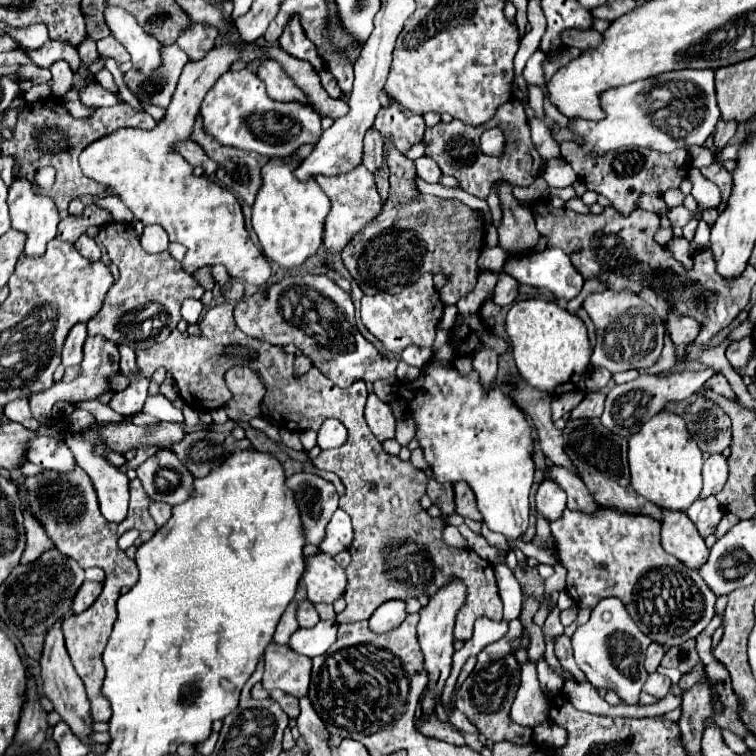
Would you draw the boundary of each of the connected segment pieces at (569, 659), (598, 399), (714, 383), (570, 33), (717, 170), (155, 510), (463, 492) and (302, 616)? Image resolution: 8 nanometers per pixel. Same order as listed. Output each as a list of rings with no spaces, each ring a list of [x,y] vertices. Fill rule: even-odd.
[[[559,636],[555,642],[555,656],[559,658],[561,666],[567,668],[569,672],[575,672],[577,664],[573,660],[573,648],[571,648],[571,638],[569,636]]]
[[[591,392],[583,398],[583,402],[573,408],[571,420],[577,418],[599,418],[603,414],[603,404],[605,404],[605,394],[603,392]]]
[[[717,374],[717,376],[713,376],[705,386],[709,386],[713,392],[717,392],[717,394],[721,394],[721,396],[725,396],[725,398],[729,398],[729,400],[737,400],[737,396],[735,396],[735,392],[731,390],[731,386],[729,386],[729,382],[727,382],[727,378],[723,376],[723,374]]]
[[[569,29],[563,32],[561,40],[564,46],[579,48],[583,51],[589,46],[599,46],[601,32],[595,32],[593,29]]]
[[[713,162],[711,166],[701,168],[701,174],[703,174],[707,180],[715,182],[715,184],[721,188],[721,192],[723,192],[723,202],[727,202],[729,196],[731,196],[731,174],[723,168],[723,164]]]
[[[151,502],[149,512],[151,512],[157,528],[161,528],[169,520],[169,516],[171,516],[171,506],[169,504],[163,504],[163,502]]]
[[[457,482],[453,486],[455,490],[455,512],[461,514],[463,518],[471,518],[475,522],[481,520],[481,512],[477,510],[477,502],[475,502],[475,494],[471,492],[469,484]]]
[[[303,602],[297,608],[297,620],[301,628],[313,628],[319,622],[319,616],[315,612],[315,606],[311,602]]]

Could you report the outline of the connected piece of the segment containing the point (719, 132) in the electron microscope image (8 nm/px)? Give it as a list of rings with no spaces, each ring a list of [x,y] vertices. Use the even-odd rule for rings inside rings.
[[[719,120],[717,124],[717,130],[715,130],[715,136],[713,136],[713,142],[715,142],[715,152],[719,152],[721,148],[727,146],[727,142],[733,138],[735,134],[735,128],[737,124],[735,122],[725,122],[725,120]]]

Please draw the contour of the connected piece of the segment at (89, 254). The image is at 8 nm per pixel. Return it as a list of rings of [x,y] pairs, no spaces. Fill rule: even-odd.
[[[83,234],[77,242],[75,242],[75,248],[79,250],[79,254],[81,256],[85,256],[87,260],[99,260],[99,256],[101,256],[101,250],[99,250],[99,246],[95,244],[95,240],[93,238],[89,238],[87,234]]]

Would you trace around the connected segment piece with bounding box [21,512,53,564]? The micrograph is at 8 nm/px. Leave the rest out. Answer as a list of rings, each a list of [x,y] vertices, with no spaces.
[[[25,512],[25,532],[27,532],[27,548],[21,556],[21,562],[29,564],[39,558],[47,548],[53,548],[53,542],[47,538],[43,526],[33,518],[31,512]]]

